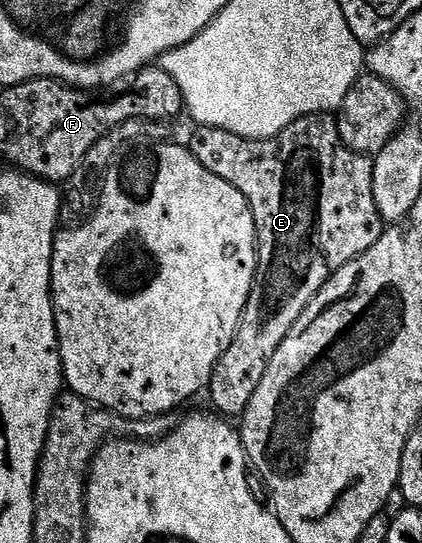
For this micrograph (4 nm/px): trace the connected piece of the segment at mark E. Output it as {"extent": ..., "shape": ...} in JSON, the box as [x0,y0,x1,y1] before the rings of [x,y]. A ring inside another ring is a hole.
{"extent":[186,114,386,290],"shape":[[[331,114],[326,115],[307,115],[298,121],[294,121],[281,133],[274,136],[273,139],[243,139],[226,129],[214,129],[213,127],[195,128],[196,132],[192,135],[192,140],[186,143],[189,151],[210,173],[222,177],[222,181],[230,181],[252,210],[254,225],[256,226],[256,245],[258,248],[258,262],[256,265],[256,279],[302,279],[304,283],[298,283],[302,287],[322,290],[326,281],[338,269],[342,269],[350,261],[354,261],[362,253],[366,253],[380,239],[386,230],[386,224],[380,218],[378,205],[374,201],[374,173],[372,172],[373,160],[366,155],[359,155],[356,151],[351,151],[347,145],[340,140],[340,129],[337,120]]]}

